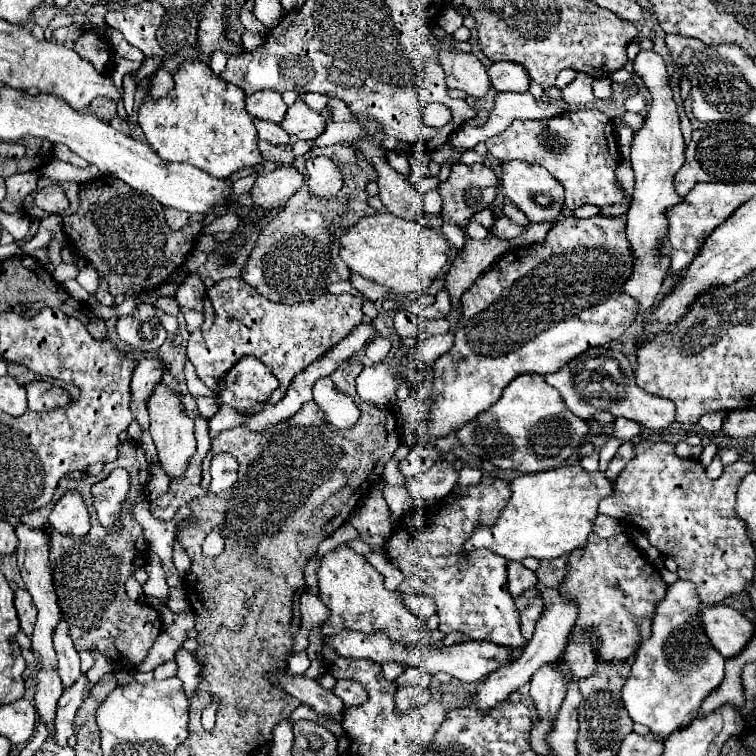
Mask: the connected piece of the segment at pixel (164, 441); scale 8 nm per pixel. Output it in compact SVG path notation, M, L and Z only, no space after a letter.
M159 382L153 390L153 394L147 400L147 410L151 418L149 432L153 436L153 442L157 446L157 456L159 462L163 464L163 470L167 472L169 478L177 478L185 472L185 466L189 458L195 454L195 436L193 436L193 420L187 416L181 396L173 392L165 382Z

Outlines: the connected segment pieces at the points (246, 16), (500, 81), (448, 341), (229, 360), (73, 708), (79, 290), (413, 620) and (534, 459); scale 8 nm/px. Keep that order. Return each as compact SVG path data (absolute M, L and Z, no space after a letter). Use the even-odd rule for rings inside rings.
M241 8L241 10L239 10L239 20L241 20L241 24L243 24L245 30L255 32L255 34L265 34L265 32L263 32L263 26L255 20L255 16L253 16L247 8Z
M493 62L489 68L489 80L499 92L529 92L529 76L515 62Z
M447 332L447 334L441 334L441 336L433 336L433 338L423 340L421 346L419 346L419 350L415 352L415 356L421 362L435 362L441 354L449 352L451 346L453 346L453 334Z
M227 278L221 280L217 284L213 284L207 290L213 308L215 308L215 322L213 326L203 332L203 330L195 330L187 342L187 356L193 362L193 366L197 368L197 376L215 392L217 390L217 382L219 378L241 358L247 354L255 354L279 380L279 388L273 392L269 402L279 402L291 380L303 372L313 360L317 360L319 356L323 356L327 350L331 350L335 344L339 344L355 326L359 326L363 322L363 300L359 296L353 294L339 294L339 296L331 296L331 294L323 294L317 300L311 302L297 302L297 304L279 304L279 302L271 302L267 300L263 294L259 294L253 286L245 284L239 278Z
M85 674L79 676L79 680L67 688L67 692L63 692L63 696L59 698L59 708L57 708L57 720L55 720L55 738L57 738L57 744L59 746L65 746L69 736L73 736L71 732L71 726L73 726L73 716L77 714L81 702L83 702L83 696L85 696L85 690L89 686L89 680Z
M67 280L67 282L63 282L63 288L65 288L75 300L81 300L81 302L87 302L87 300L89 300L89 294L85 292L85 288L83 288L77 280Z
M339 544L335 550L327 552L317 568L317 582L319 582L319 598L331 610L327 624L323 626L323 636L335 634L335 630L351 628L357 632L375 632L381 630L391 640L401 644L411 644L419 640L419 632L423 630L425 622L411 614L403 604L403 596L397 590L387 590L383 586L383 574L377 572L363 554L357 554L347 544Z
M521 374L509 382L509 386L503 390L503 396L489 410L481 412L477 418L461 426L455 432L455 438L465 452L481 460L489 460L497 468L529 474L529 472L541 472L541 470L563 466L563 462L583 444L583 438L587 436L587 432L589 432L589 422L583 418L577 418L563 404L559 392L555 392L555 388L545 384L541 374Z

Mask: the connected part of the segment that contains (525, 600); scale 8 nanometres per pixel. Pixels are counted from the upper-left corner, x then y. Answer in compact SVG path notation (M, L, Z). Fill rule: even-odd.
M529 588L523 592L523 596L515 596L515 606L521 616L521 634L531 640L533 628L543 612L543 598L537 588Z

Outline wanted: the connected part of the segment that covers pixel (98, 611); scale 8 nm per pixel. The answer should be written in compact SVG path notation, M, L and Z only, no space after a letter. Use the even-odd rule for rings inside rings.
M135 440L125 442L125 456L121 456L117 462L105 464L105 470L101 476L79 476L79 478L63 476L57 484L51 504L56 503L63 492L79 490L85 504L89 506L91 530L85 536L53 534L51 528L45 525L48 524L48 516L54 505L47 505L29 514L24 514L20 517L20 522L30 528L45 527L43 530L49 530L47 536L49 536L49 562L53 568L53 586L55 586L55 594L59 598L61 614L63 614L65 622L69 624L69 636L73 638L75 648L81 652L81 650L91 650L95 646L103 654L113 658L117 664L131 668L131 670L137 670L143 664L145 656L149 654L153 642L157 640L157 636L161 634L161 628L163 628L163 622L161 622L155 608L151 608L143 602L131 600L125 592L125 580L129 576L133 576L133 572L137 568L147 564L149 548L147 548L147 542L143 538L141 526L130 514L132 507L126 507L126 500L123 502L121 520L119 520L121 530L119 532L107 532L97 520L97 512L93 508L93 496L91 496L91 486L95 482L103 480L113 468L119 468L119 466L123 466L131 474L129 497L132 503L143 500L145 482L149 476L147 474L149 472L149 460L145 456L145 448ZM139 536L141 536L141 548L137 554ZM61 538L63 538L63 544L61 544Z

